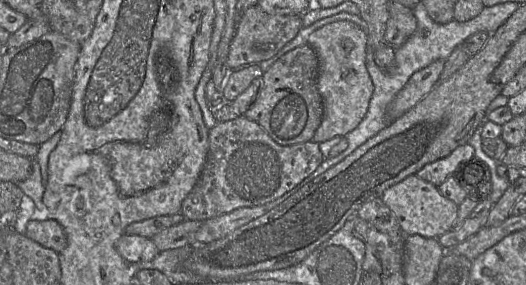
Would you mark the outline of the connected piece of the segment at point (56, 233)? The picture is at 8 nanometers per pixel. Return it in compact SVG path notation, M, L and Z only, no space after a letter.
M54 219L28 221L23 235L57 253L67 246L66 234L62 226Z

